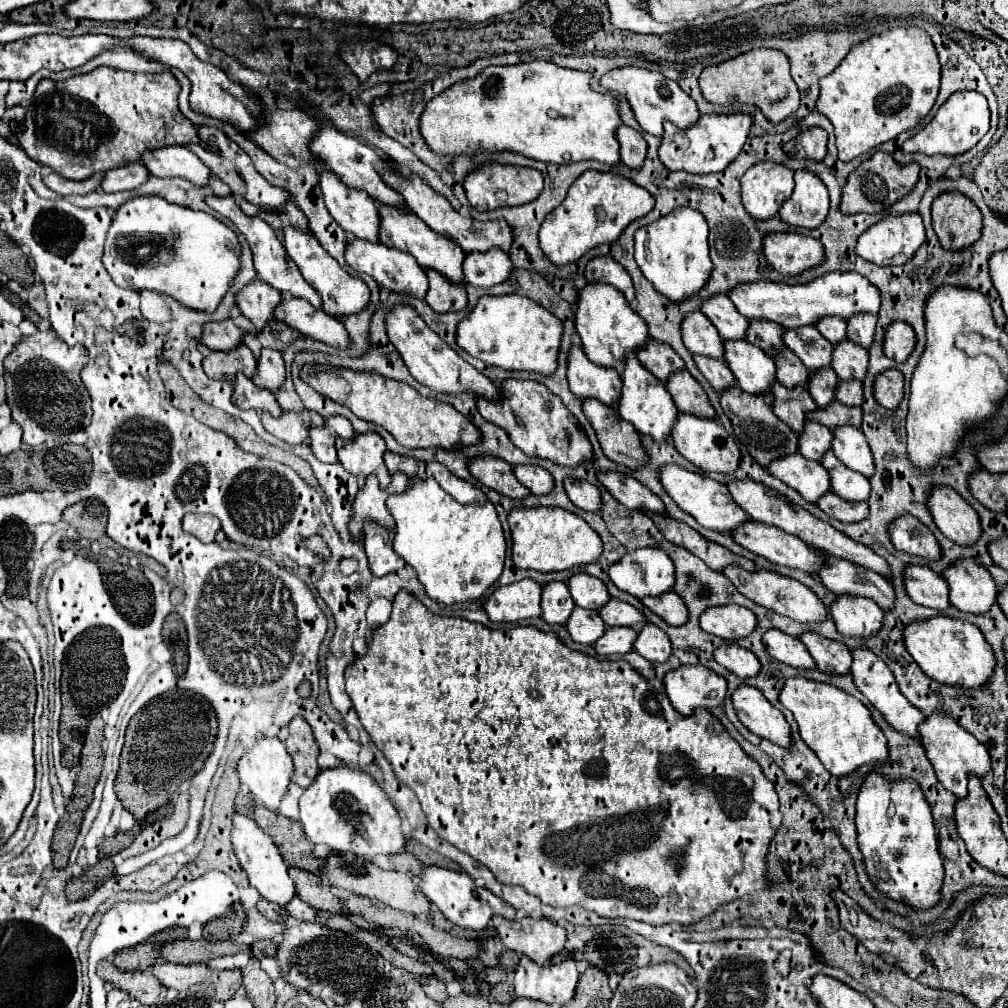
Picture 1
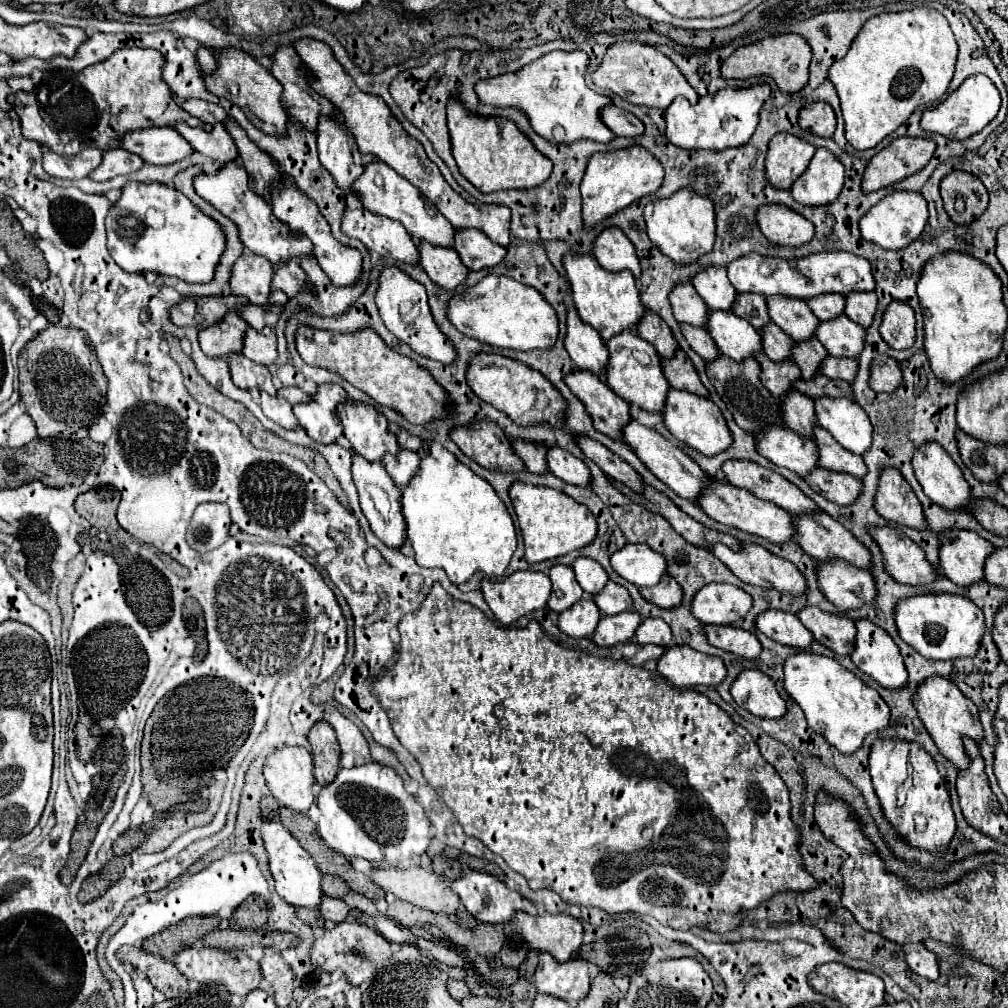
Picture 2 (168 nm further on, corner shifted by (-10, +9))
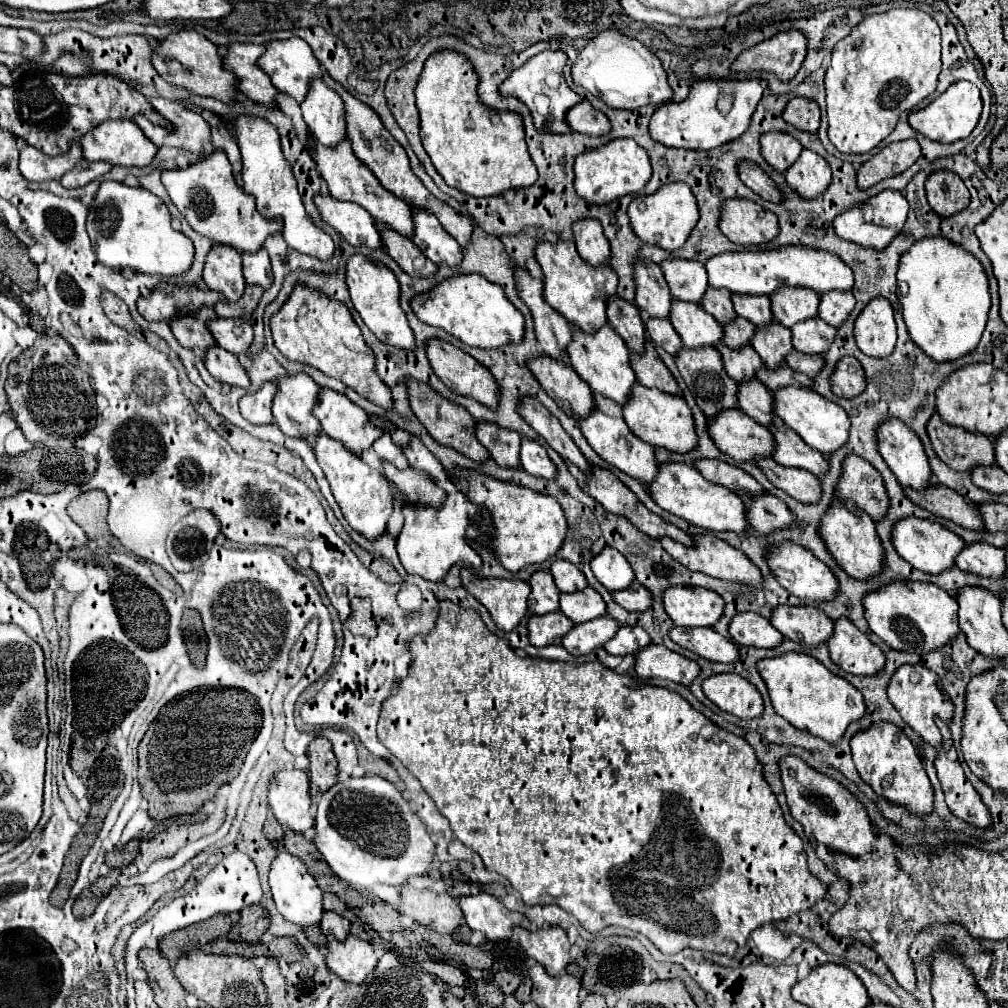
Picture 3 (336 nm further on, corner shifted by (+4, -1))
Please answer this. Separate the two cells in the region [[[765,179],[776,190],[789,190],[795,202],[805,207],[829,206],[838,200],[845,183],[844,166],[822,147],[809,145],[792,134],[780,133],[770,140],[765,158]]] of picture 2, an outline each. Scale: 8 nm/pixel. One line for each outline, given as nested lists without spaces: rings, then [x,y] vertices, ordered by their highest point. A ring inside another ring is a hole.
[[[780,133],[770,140],[765,158],[765,179],[776,190],[789,190],[808,169],[817,147],[792,134]]]
[[[819,147],[808,169],[792,184],[789,191],[795,202],[802,206],[829,206],[838,200],[844,183],[844,166],[832,152]]]

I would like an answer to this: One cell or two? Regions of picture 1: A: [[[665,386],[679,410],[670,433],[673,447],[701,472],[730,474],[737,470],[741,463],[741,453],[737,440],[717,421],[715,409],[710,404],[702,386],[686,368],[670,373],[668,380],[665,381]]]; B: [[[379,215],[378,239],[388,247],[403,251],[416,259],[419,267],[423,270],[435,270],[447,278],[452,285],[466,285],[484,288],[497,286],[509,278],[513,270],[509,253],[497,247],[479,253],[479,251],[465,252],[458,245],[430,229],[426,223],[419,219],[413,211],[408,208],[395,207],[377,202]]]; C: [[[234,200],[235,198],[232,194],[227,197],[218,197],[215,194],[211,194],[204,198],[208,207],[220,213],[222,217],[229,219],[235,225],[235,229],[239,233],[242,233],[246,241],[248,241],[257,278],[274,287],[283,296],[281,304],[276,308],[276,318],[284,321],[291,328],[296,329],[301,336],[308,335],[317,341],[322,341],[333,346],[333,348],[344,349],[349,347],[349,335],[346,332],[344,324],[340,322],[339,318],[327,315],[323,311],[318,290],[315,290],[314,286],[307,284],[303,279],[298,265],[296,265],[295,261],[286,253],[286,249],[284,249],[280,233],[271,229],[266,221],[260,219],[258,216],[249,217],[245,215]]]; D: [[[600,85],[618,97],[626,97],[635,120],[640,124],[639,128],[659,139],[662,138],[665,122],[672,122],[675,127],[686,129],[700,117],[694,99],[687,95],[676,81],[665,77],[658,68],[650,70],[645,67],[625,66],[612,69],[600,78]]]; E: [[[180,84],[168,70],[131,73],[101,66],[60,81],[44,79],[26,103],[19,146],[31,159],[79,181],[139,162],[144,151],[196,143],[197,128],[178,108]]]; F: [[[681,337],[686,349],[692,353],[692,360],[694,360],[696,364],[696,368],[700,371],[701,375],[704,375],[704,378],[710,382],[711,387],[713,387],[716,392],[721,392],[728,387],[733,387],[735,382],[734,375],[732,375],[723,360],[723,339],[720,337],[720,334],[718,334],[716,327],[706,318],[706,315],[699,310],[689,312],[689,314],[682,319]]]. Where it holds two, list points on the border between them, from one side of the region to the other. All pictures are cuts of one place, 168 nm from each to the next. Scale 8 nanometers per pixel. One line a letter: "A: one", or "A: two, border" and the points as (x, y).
A: two, border (679, 411), (682, 410), (697, 416), (715, 419)
B: two, border (465, 252), (461, 263), (464, 284)
C: two, border (283, 296), (305, 298), (312, 305), (321, 308)
D: one
E: one
F: two, border (692, 354), (706, 354), (722, 359)

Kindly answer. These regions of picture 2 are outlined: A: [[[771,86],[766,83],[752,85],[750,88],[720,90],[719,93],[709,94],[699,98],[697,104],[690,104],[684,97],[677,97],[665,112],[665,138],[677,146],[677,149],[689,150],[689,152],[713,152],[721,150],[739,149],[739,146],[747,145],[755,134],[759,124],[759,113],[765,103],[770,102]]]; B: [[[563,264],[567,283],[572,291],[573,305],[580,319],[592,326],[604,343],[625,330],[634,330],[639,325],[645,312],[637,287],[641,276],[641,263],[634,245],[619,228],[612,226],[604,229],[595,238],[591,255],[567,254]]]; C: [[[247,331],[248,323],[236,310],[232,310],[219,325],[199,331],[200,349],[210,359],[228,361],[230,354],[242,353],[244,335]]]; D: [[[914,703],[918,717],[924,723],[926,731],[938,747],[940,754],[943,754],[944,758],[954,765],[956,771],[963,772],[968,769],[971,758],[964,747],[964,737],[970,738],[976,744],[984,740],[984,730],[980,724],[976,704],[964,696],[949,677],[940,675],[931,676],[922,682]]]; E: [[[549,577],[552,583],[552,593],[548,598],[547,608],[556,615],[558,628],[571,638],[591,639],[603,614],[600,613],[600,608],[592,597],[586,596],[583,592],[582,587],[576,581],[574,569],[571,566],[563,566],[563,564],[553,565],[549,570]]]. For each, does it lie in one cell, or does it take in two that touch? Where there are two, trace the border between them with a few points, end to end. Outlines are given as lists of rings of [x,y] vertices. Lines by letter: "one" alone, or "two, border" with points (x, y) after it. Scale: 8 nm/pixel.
A: one
B: two, border (592, 253), (595, 260), (604, 269), (609, 271), (626, 269), (637, 280)
C: one
D: one
E: two, border (585, 596), (575, 601), (556, 616)

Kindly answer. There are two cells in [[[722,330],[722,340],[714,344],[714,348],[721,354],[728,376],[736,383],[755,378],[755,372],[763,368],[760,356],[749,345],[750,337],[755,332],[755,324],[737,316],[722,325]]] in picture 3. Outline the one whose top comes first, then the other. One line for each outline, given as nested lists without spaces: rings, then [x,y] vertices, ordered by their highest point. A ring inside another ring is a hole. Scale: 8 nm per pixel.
[[[733,318],[730,322],[722,325],[723,335],[722,343],[729,348],[740,348],[740,346],[749,345],[750,337],[755,332],[755,324],[750,323],[746,318]]]
[[[720,341],[714,344],[714,348],[721,354],[726,373],[736,383],[755,378],[755,372],[763,368],[762,360],[752,345],[740,346],[735,349],[729,348]]]

